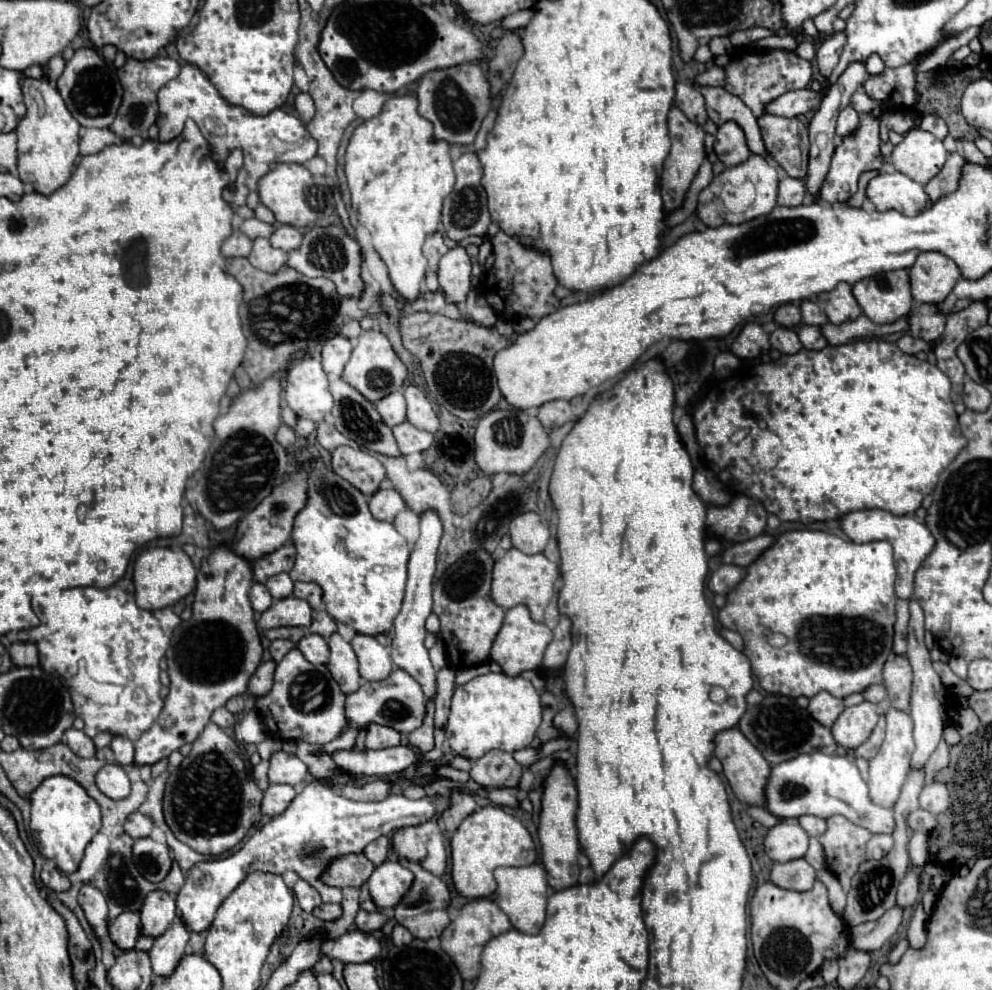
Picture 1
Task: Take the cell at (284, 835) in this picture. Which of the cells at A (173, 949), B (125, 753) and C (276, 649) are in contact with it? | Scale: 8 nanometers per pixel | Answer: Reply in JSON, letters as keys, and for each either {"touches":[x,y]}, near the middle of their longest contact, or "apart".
{"A":{"touches":[184,922]},"B":"apart","C":"apart"}

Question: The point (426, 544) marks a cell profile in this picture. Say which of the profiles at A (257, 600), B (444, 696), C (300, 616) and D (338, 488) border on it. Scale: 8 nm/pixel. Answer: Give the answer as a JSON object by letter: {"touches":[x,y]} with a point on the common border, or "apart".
{"A":"apart","B":{"touches":[436,684]},"C":"apart","D":{"touches":[404,592]}}

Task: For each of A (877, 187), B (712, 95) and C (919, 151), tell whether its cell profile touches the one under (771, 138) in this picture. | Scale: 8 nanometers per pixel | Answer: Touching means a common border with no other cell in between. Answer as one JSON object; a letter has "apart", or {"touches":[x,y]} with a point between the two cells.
{"A":"apart","B":{"touches":[761,137]},"C":"apart"}

